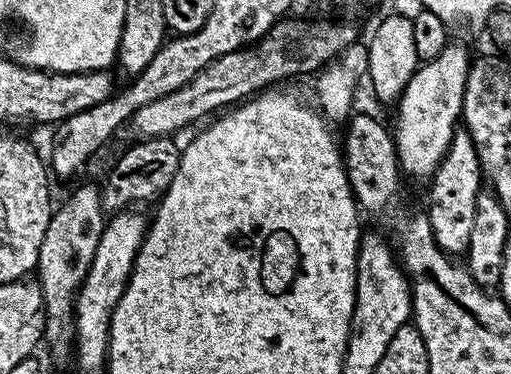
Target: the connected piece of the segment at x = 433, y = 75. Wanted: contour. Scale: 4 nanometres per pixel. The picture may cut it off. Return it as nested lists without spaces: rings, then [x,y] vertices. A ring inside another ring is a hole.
[[[449,43],[441,51],[441,55],[437,55],[437,59],[422,62],[409,79],[409,83],[403,88],[403,93],[394,106],[396,109],[393,136],[395,138],[395,150],[399,156],[399,167],[408,178],[423,177],[423,179],[429,179],[437,171],[445,151],[449,151],[449,143],[453,139],[463,116],[465,83],[471,70],[472,60],[472,54],[467,54],[465,46]]]

